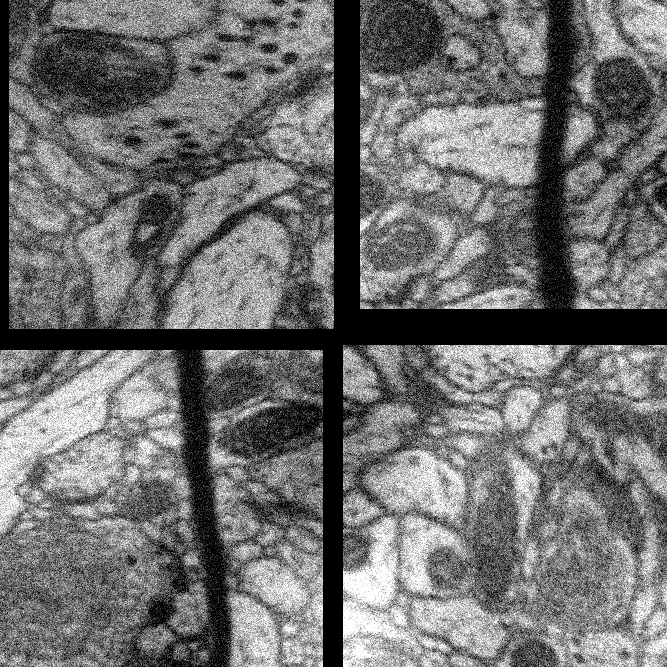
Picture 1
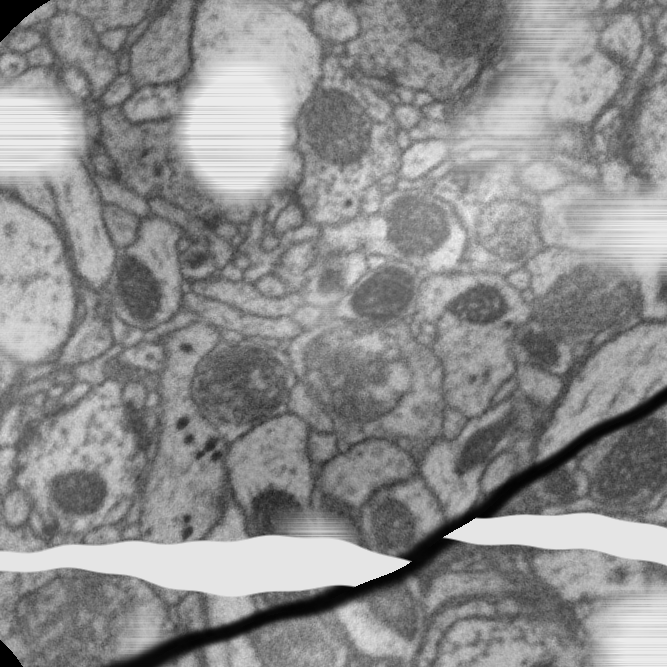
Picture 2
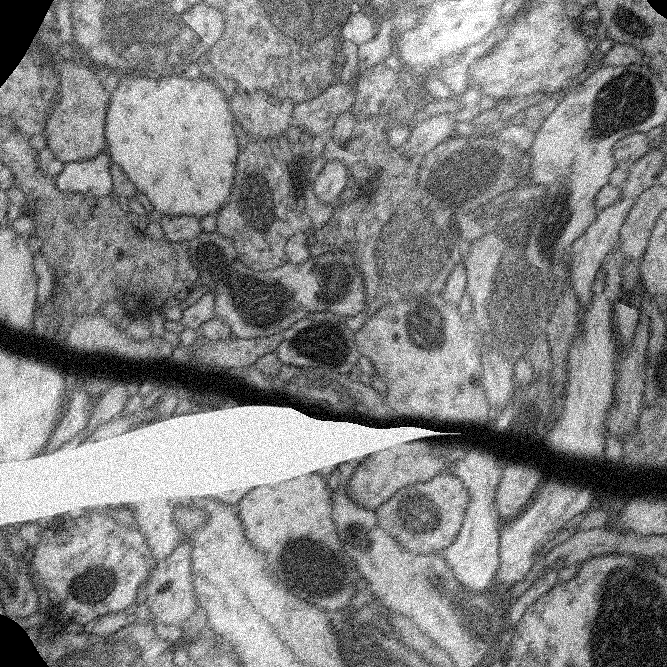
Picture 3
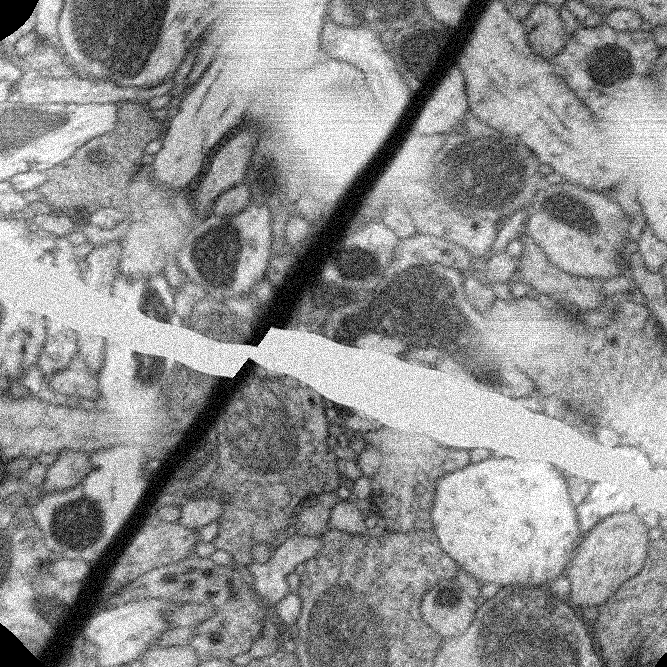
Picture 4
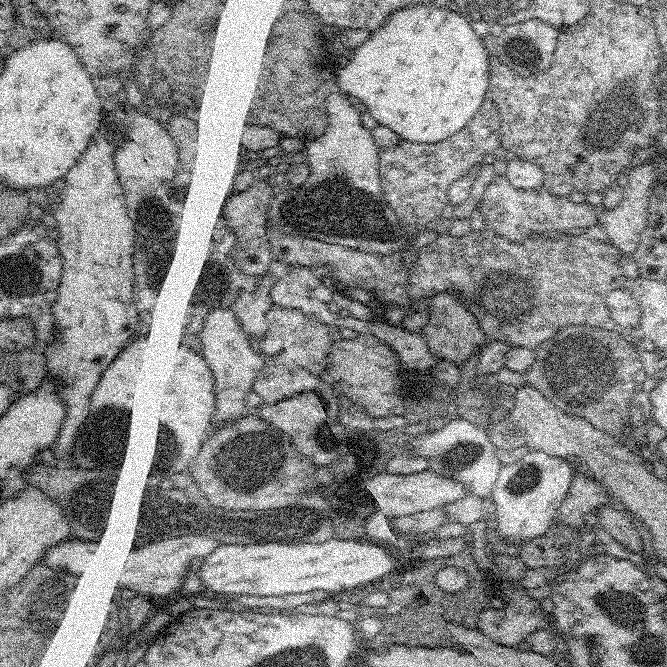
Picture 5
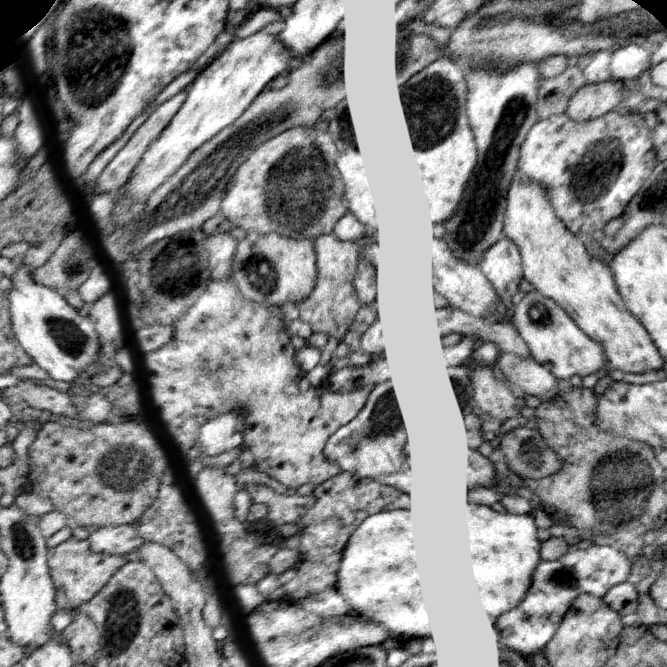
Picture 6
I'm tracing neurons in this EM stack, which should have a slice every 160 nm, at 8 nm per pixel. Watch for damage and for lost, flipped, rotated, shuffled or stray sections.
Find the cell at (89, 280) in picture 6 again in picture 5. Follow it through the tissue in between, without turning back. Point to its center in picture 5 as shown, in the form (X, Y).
(469, 510)

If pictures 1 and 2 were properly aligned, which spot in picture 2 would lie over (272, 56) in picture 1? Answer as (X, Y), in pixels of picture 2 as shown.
(181, 473)

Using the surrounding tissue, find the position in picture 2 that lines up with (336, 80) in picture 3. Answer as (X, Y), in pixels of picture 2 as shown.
(480, 95)

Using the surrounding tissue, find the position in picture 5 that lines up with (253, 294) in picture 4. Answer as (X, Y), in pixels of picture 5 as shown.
(454, 419)

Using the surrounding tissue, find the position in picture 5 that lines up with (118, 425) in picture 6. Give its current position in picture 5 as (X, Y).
(553, 409)

